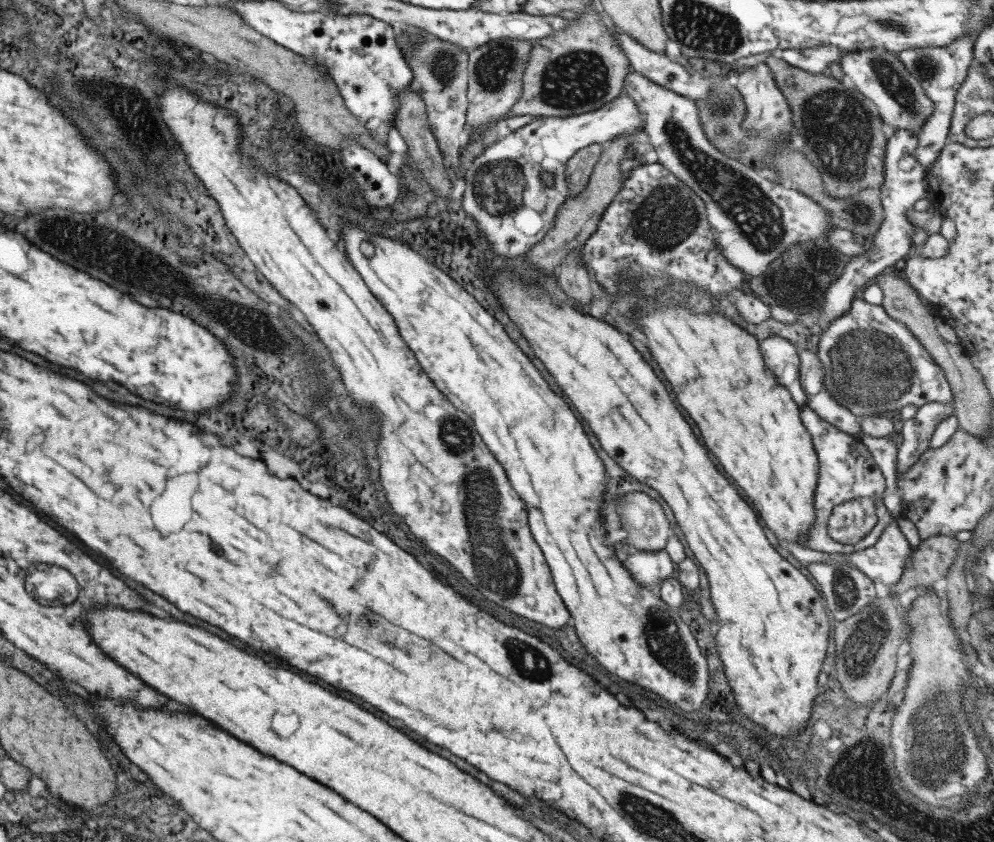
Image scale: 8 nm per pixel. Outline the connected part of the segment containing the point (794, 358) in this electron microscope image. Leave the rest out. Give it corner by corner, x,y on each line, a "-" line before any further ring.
765,338
759,342
759,352
765,360
765,366
773,372
775,380
781,388
787,388
791,400
799,404
799,408
807,402
801,382
799,382
799,352
785,338

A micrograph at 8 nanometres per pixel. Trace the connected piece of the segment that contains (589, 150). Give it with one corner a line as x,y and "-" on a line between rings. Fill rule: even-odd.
593,142
581,150
577,150
565,164
565,178
567,178
567,188
569,196
583,192
585,184
589,184
589,176
593,174
595,164
599,162
605,146
599,142

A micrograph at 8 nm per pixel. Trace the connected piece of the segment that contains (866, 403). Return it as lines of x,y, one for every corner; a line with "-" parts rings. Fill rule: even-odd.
859,296
843,316
833,318
821,332
815,354
825,374
825,392
831,400
857,416
857,420
905,406
919,408
929,402
953,404
951,386
943,368
931,358
913,332
887,316
883,306
867,304

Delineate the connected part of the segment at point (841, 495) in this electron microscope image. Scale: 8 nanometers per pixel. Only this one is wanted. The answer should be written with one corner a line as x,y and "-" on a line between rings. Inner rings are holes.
801,408
801,422
803,422
805,430
811,434
811,442
813,442
813,448
817,452
817,460
819,460
819,480
817,480
817,490
815,490
815,498
813,498
817,516
815,516
815,524
809,532
809,548
819,550
819,552
831,552
831,554
833,552
845,552
847,554
847,552
859,552
859,550
873,546
877,542
879,534
883,534
883,530
893,522
893,518
889,516
889,512
885,510
885,506
881,502
881,494
885,490
885,476
881,474
879,466
873,464
873,460
869,460
869,464
865,464
865,460
859,454
859,448
857,448
859,438
837,430
835,426
831,426
823,418
819,418
819,414
815,414
809,408
-
851,500
871,500
871,502
875,502
877,522
865,538
847,546
847,544
833,540
827,534
827,522
829,522
829,516
833,514
833,508
837,508
845,502
851,502

